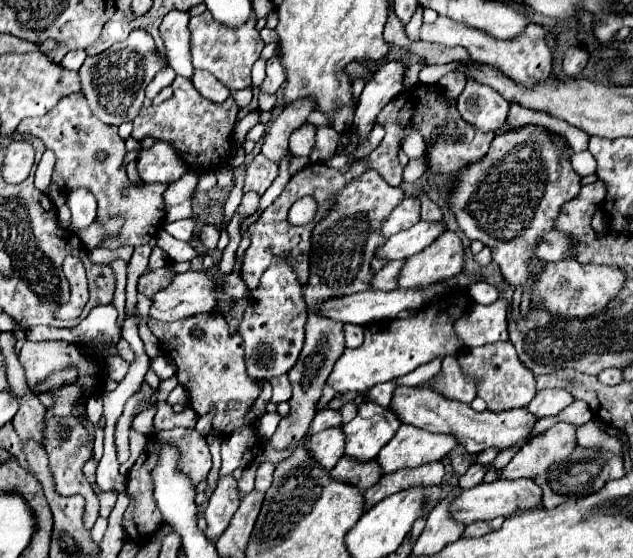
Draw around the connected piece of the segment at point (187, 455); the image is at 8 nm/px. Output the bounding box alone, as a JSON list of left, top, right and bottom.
[156,428,212,484]

